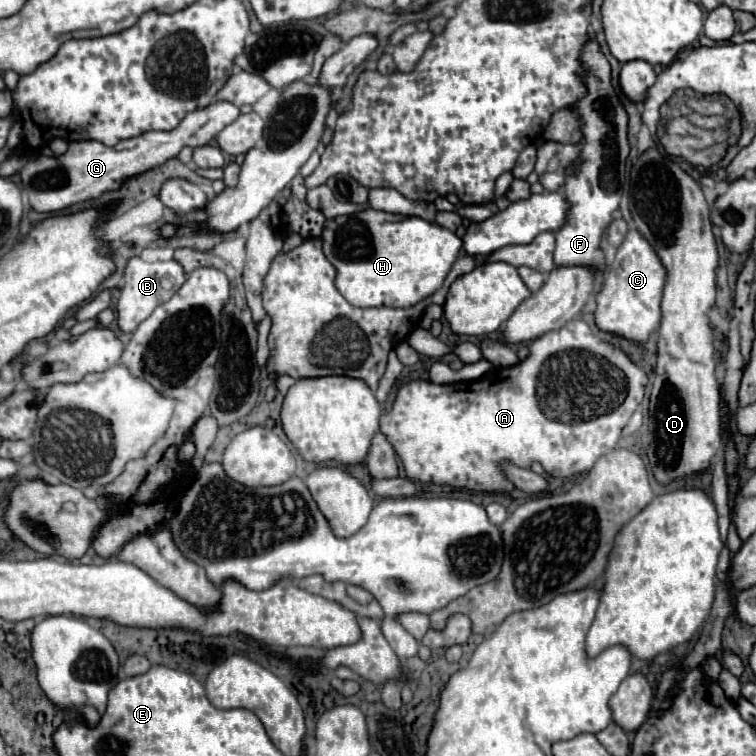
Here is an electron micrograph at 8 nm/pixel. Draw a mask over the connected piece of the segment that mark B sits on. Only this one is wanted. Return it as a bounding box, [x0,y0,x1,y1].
[117,257,185,333]

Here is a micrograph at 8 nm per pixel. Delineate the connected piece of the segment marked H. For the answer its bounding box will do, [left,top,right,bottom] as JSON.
[321,209,461,307]

